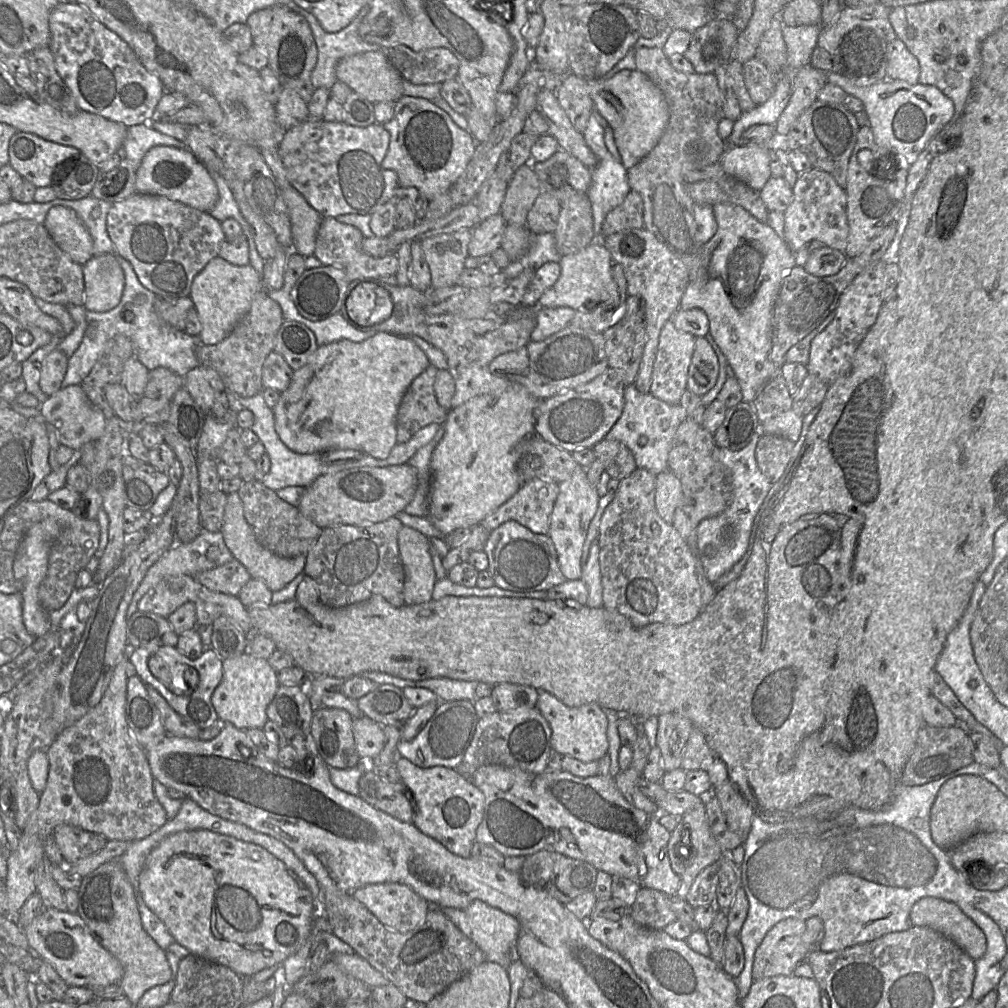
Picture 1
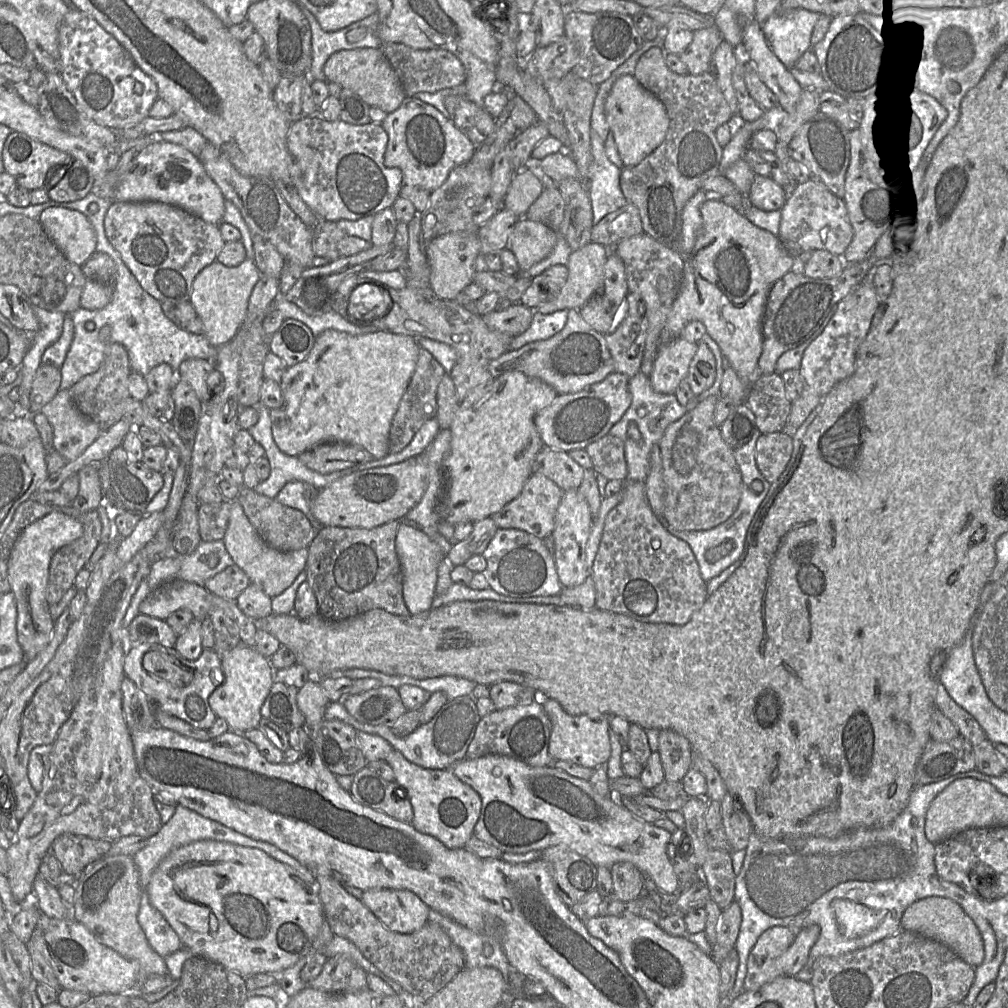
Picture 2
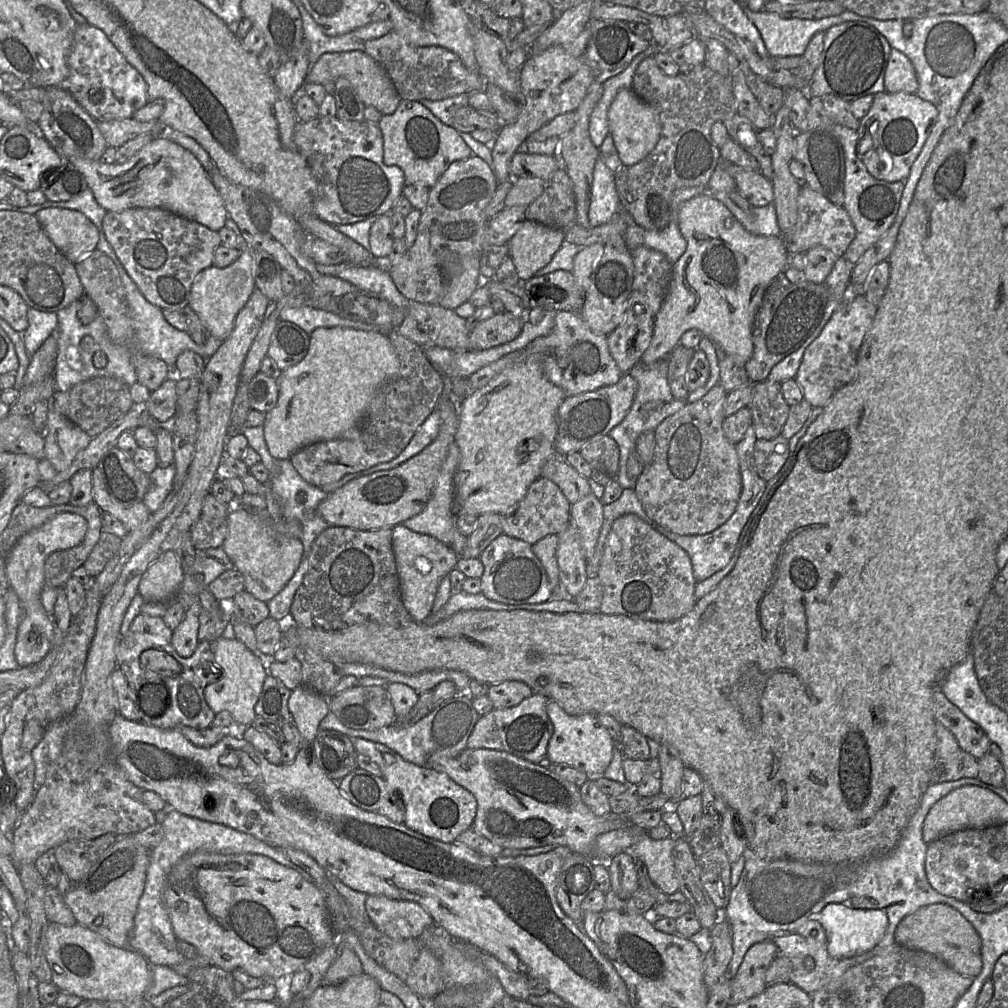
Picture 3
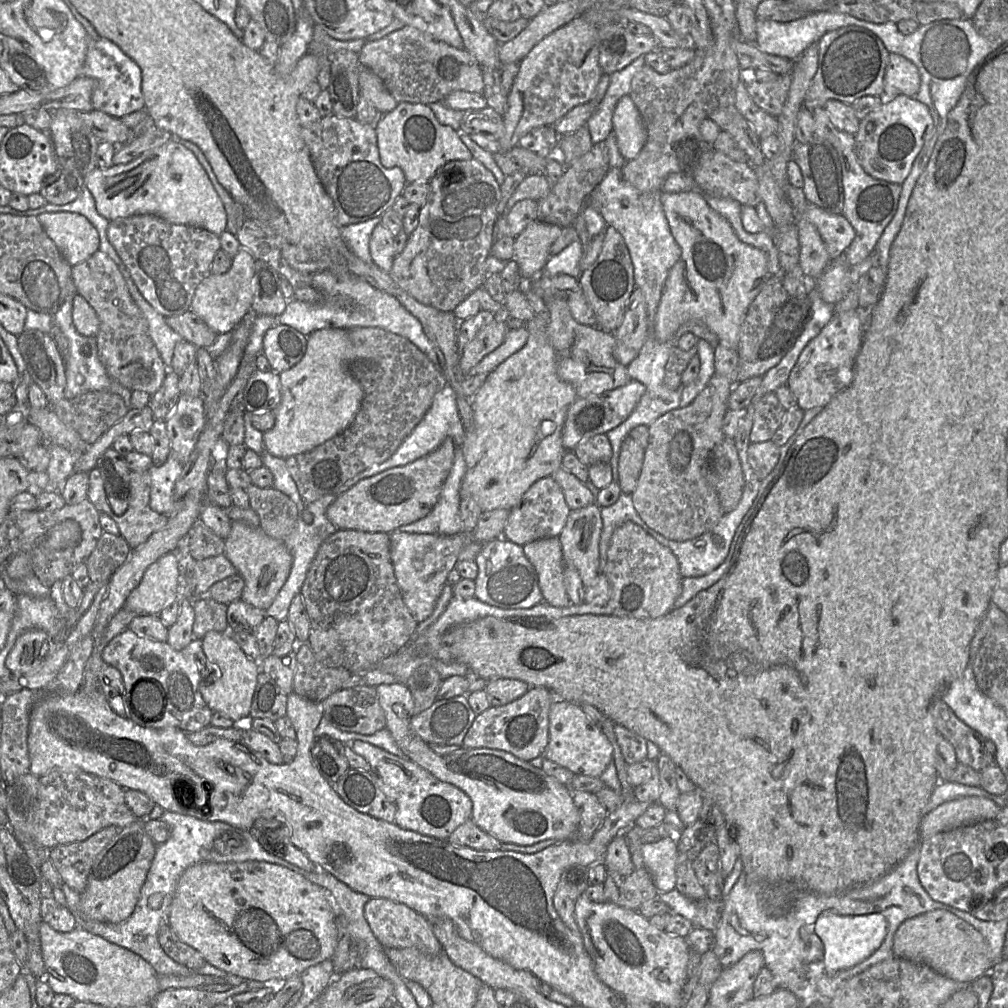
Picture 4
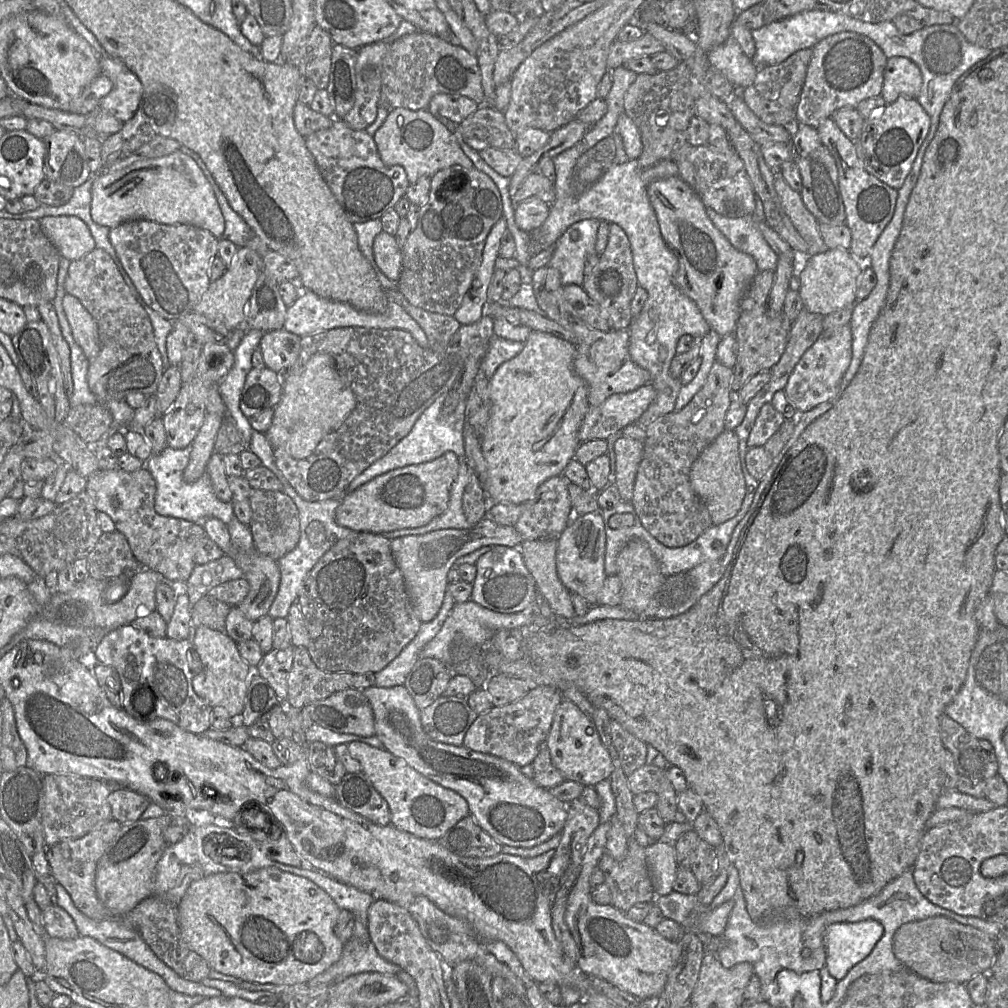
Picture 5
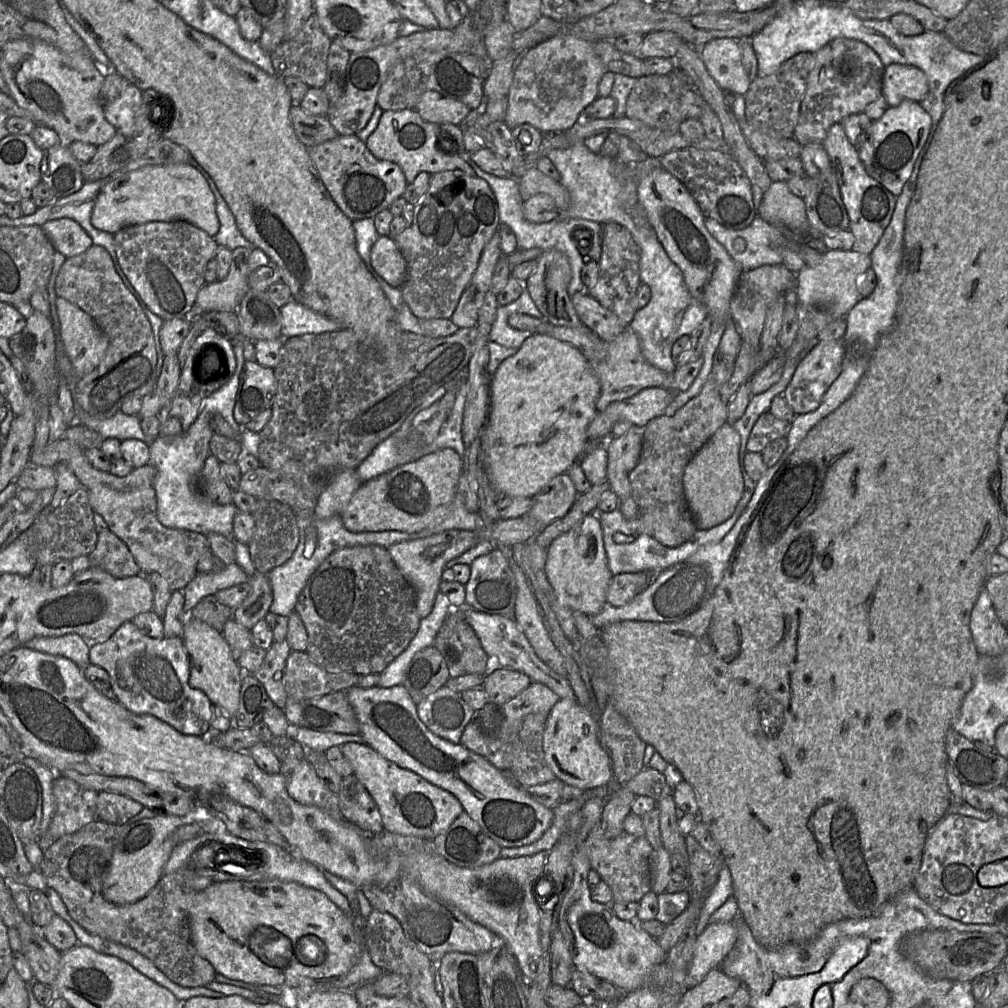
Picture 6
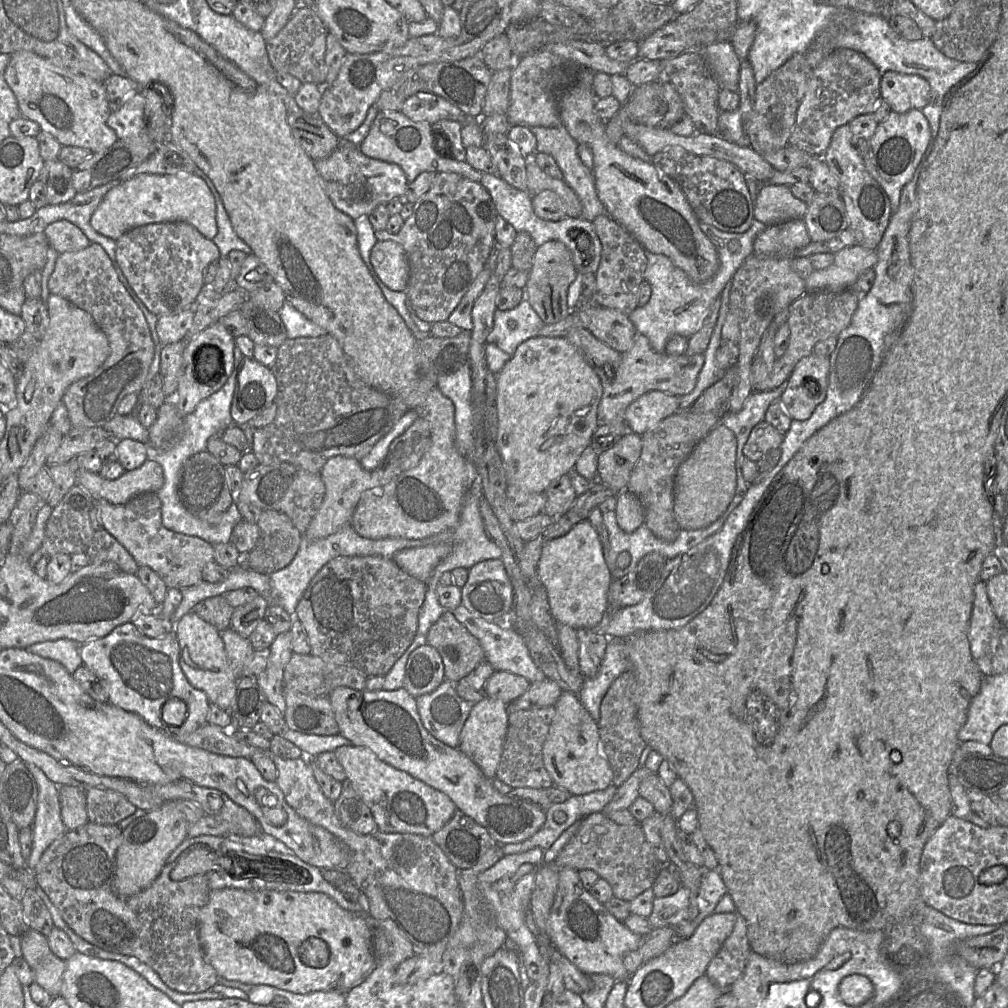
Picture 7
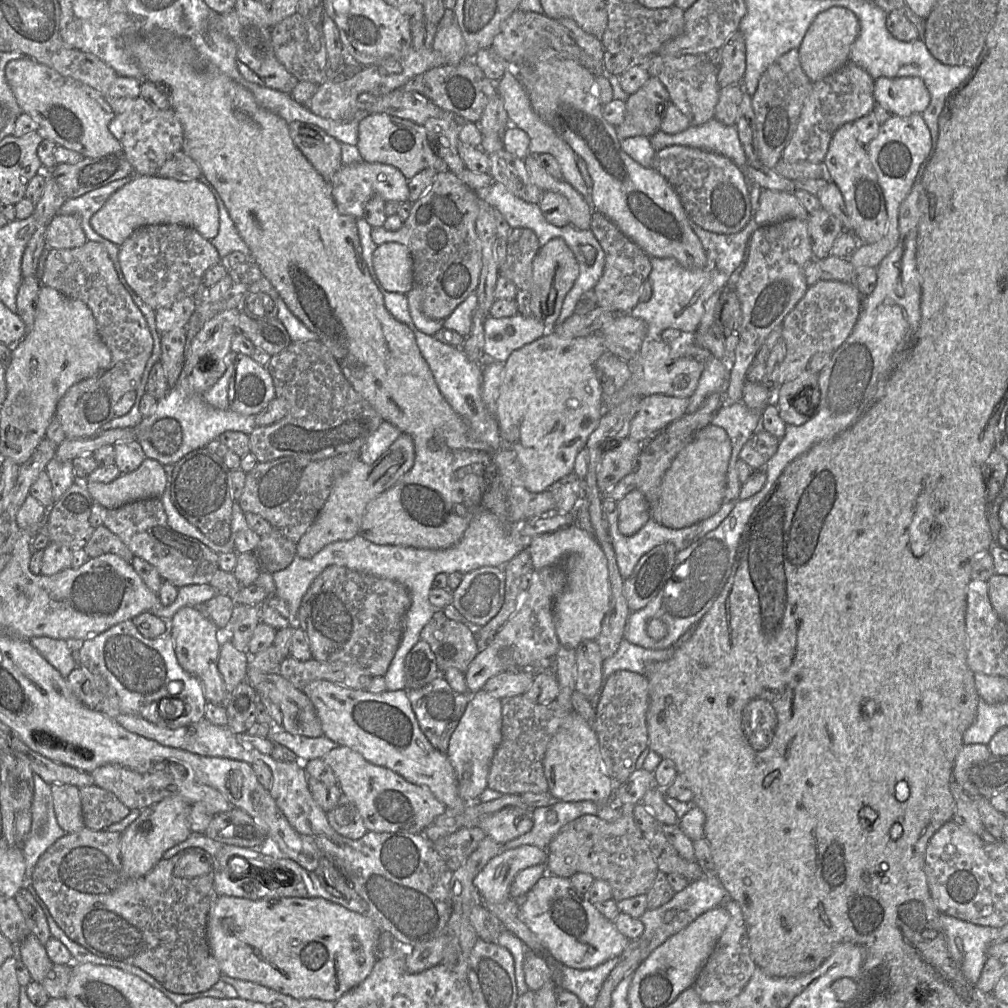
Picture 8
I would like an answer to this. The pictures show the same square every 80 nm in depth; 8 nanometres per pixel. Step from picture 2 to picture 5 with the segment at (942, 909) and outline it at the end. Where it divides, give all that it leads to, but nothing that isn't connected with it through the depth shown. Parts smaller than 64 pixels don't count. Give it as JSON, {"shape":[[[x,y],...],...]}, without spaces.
{"shape":[[[945,916],[907,922],[893,937],[896,958],[910,971],[934,982],[967,983],[978,974],[989,973],[997,954],[997,939]]]}

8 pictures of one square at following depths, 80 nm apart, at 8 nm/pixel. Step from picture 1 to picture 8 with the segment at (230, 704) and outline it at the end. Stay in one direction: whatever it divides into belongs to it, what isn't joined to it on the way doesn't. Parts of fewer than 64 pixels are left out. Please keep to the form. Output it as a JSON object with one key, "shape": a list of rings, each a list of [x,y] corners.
{"shape":[[[193,606],[179,609],[168,622],[169,634],[173,639],[176,658],[180,666],[200,681],[207,702],[225,705],[229,694],[218,669],[218,658],[224,632],[199,608]]]}

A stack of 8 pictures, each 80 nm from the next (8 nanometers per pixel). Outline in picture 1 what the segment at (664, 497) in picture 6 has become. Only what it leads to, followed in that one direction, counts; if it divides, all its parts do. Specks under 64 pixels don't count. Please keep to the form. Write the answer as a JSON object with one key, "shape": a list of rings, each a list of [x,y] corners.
{"shape":[[[700,405],[679,426],[668,456],[668,469],[677,476],[683,489],[683,501],[675,510],[672,524],[692,548],[696,548],[695,530],[700,522],[721,514],[734,496],[732,472],[718,459],[719,447],[714,435],[703,426],[705,410]]]}

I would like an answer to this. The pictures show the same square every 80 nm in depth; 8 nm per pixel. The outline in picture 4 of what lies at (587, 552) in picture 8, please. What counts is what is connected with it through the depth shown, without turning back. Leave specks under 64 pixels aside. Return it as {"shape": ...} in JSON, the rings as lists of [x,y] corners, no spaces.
{"shape":[[[595,502],[583,508],[571,510],[567,523],[559,535],[564,562],[572,563],[576,567],[585,588],[591,586],[599,574],[599,541],[602,528],[601,507]]]}

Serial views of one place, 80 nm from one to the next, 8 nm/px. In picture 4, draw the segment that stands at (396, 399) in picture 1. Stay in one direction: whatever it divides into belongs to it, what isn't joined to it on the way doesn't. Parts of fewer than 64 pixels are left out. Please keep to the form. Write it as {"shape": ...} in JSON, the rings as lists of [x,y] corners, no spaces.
{"shape":[[[324,328],[310,334],[303,358],[280,373],[281,401],[273,410],[274,426],[263,433],[264,450],[286,459],[310,451],[343,432],[353,422],[364,397],[348,367],[358,358],[370,357],[371,348],[355,346],[348,329]]]}

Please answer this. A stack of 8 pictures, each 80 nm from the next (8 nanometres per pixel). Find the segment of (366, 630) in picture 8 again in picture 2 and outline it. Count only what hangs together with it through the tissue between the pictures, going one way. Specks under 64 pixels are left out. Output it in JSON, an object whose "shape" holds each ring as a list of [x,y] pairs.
{"shape":[[[400,520],[371,529],[323,527],[308,547],[307,582],[318,604],[318,614],[329,621],[342,621],[373,609],[383,609],[398,616],[410,616],[403,599],[403,574],[396,553],[395,540]]]}

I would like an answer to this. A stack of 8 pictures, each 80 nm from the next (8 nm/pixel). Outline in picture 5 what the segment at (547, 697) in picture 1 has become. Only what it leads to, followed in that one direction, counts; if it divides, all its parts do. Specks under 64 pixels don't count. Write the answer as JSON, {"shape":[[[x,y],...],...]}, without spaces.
{"shape":[[[563,699],[558,705],[545,744],[552,764],[565,780],[578,782],[585,787],[594,787],[599,782],[609,779],[613,772],[610,754],[601,742],[592,717],[569,700]]]}

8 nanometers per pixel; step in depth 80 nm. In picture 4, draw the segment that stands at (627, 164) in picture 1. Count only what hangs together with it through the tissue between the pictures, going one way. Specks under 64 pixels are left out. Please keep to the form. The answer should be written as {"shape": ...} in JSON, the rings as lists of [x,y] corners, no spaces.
{"shape":[[[629,94],[617,102],[612,120],[621,155],[626,161],[634,160],[645,145],[647,133],[642,116]]]}

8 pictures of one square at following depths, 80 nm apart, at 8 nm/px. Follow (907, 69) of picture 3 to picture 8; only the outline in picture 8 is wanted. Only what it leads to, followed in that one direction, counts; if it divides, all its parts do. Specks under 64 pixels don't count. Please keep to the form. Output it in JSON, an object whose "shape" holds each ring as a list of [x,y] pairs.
{"shape":[[[880,77],[875,79],[874,99],[893,115],[907,117],[924,112],[930,103],[930,93],[919,77]]]}

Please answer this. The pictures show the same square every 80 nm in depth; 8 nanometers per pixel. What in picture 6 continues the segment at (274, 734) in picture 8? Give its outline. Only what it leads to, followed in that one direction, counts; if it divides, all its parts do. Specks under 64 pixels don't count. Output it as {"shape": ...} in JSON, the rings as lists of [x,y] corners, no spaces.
{"shape":[[[289,724],[287,735],[301,743],[307,750],[325,752],[333,746],[356,742],[356,734],[339,734],[333,732],[319,732],[307,728],[298,728]]]}

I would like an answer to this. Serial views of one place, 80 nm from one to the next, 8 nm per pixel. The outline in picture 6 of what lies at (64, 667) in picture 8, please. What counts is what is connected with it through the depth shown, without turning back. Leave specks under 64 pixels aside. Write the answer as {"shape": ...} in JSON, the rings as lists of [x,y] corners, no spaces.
{"shape":[[[70,633],[62,636],[35,637],[22,646],[43,653],[64,656],[83,668],[90,664],[89,651],[91,645],[92,642],[85,642],[78,634]]]}

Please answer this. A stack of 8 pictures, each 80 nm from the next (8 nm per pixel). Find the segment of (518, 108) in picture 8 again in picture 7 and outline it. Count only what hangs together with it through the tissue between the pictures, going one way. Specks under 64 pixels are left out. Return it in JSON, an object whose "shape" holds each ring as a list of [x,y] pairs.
{"shape":[[[562,126],[556,127],[529,127],[536,136],[536,153],[546,153],[553,157],[562,172],[562,180],[576,193],[582,204],[582,215],[588,221],[593,221],[599,215],[607,214],[602,202],[599,200],[595,186],[595,180],[591,168],[583,164],[578,155],[579,144]]]}

